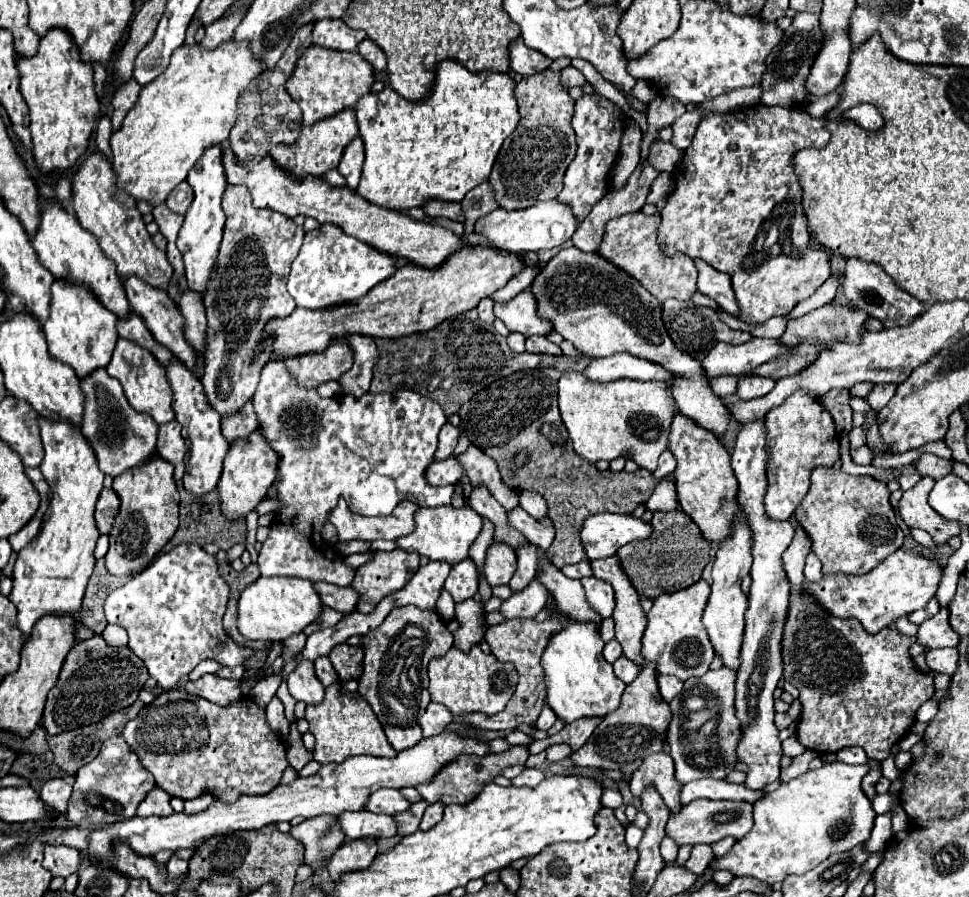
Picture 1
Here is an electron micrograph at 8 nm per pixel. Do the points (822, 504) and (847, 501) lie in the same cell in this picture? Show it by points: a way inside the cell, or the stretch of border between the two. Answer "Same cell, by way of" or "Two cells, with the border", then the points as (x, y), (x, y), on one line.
Same cell, by way of (835, 502)

